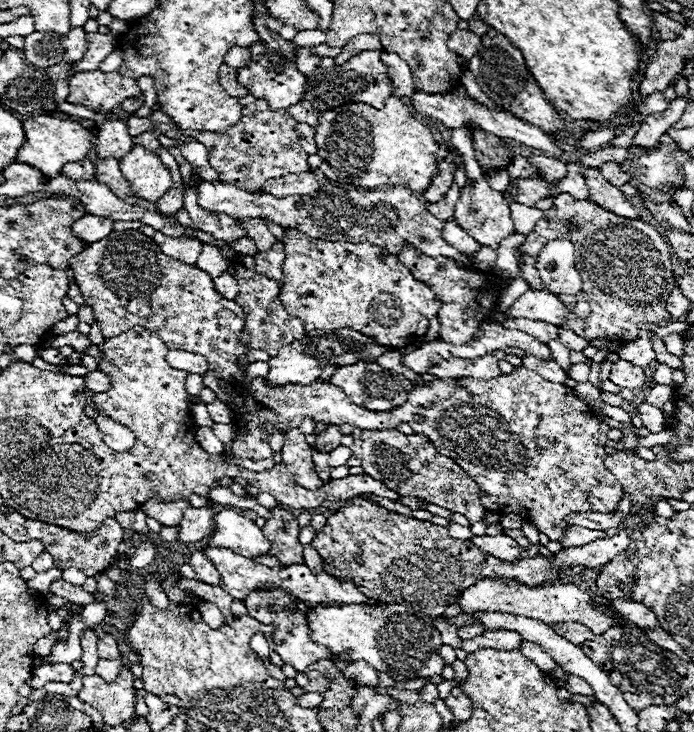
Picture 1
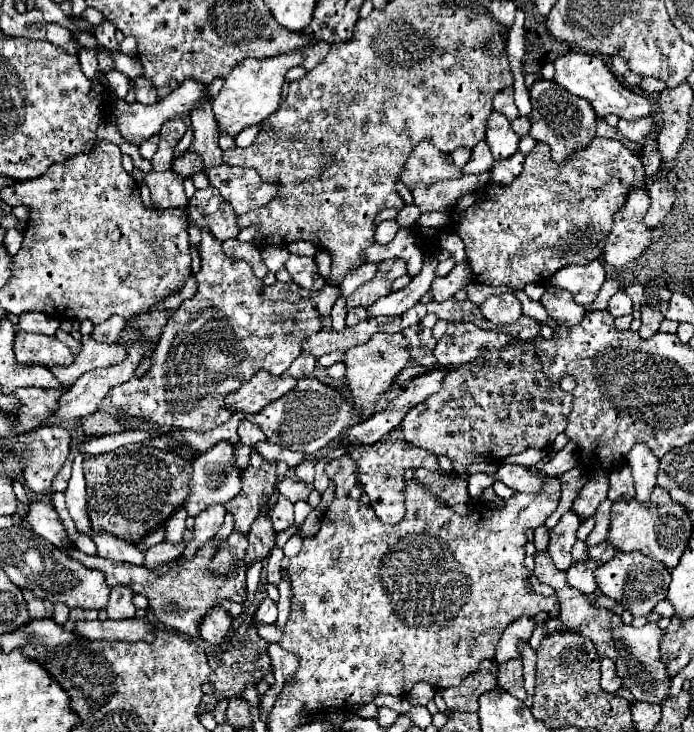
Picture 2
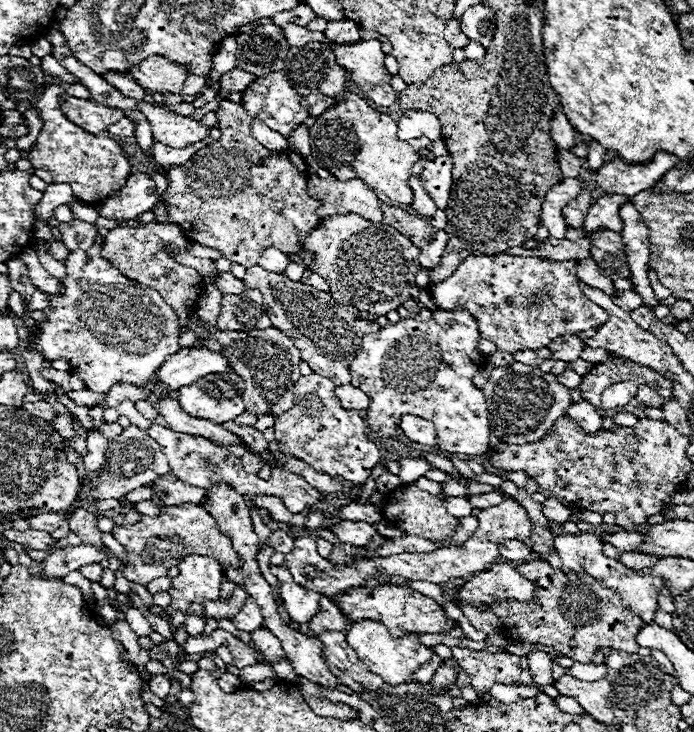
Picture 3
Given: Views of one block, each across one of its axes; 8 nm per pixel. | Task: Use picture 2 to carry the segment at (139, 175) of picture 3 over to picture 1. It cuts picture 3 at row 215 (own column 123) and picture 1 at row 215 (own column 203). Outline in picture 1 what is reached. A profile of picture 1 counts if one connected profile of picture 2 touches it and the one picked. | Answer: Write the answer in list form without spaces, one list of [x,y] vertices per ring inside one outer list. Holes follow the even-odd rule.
[[[84,214],[82,218],[78,218],[78,222],[74,222],[72,232],[78,234],[78,238],[82,238],[84,242],[92,244],[92,242],[106,238],[112,232],[112,224],[114,222],[110,218],[98,218],[92,214]]]

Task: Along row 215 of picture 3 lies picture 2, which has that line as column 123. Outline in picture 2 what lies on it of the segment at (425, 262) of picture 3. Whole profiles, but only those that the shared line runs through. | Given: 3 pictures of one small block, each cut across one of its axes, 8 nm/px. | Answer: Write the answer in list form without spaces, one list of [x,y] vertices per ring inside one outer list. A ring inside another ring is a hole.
[[[202,230],[202,242],[198,246],[200,252],[200,270],[194,274],[198,282],[198,290],[194,298],[182,302],[182,306],[174,312],[170,322],[164,326],[162,338],[158,340],[150,370],[144,376],[132,376],[128,382],[110,390],[108,398],[114,408],[120,410],[126,418],[144,418],[152,420],[160,426],[174,428],[190,428],[196,432],[206,432],[230,418],[230,410],[222,406],[228,394],[238,390],[244,382],[248,382],[258,370],[268,370],[272,374],[282,374],[292,364],[294,358],[302,352],[302,342],[322,330],[320,314],[314,304],[308,302],[312,292],[318,292],[326,280],[320,280],[312,286],[312,290],[304,290],[294,282],[274,286],[266,286],[262,280],[254,276],[251,267],[243,260],[232,260],[224,254],[222,242],[210,234],[210,230]]]

